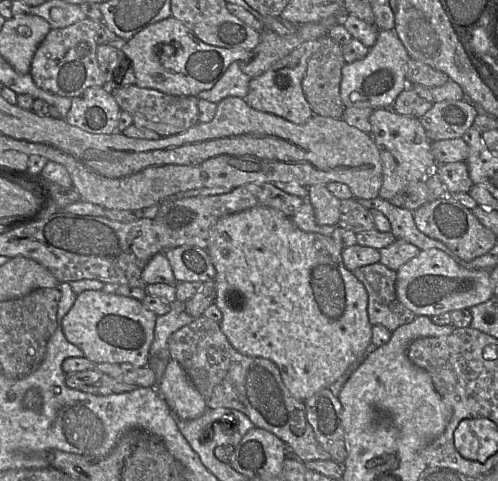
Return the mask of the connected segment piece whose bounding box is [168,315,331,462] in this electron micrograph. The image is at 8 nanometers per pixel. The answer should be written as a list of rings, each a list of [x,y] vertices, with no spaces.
[[[203,315],[174,332],[168,342],[168,358],[181,365],[209,409],[229,408],[242,412],[255,427],[265,429],[281,439],[295,453],[296,459],[302,462],[331,460],[331,455],[318,443],[307,421],[304,402],[297,400],[288,391],[277,366],[268,359],[249,357],[238,352],[222,332],[219,323]]]

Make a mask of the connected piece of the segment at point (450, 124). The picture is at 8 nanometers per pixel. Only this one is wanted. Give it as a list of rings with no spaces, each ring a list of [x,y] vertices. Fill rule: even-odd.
[[[444,100],[434,103],[420,117],[428,138],[433,141],[461,138],[478,115],[473,104],[466,100]]]

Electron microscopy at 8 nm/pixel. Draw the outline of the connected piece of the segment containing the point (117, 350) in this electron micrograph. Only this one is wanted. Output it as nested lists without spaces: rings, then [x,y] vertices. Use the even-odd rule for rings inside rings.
[[[86,290],[77,298],[62,320],[62,331],[68,342],[75,345],[93,364],[129,363],[136,367],[150,364],[150,347],[154,340],[157,315],[142,302],[102,290]]]

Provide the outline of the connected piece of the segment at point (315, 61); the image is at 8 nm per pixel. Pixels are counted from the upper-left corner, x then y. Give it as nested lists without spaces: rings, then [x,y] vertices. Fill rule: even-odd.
[[[328,35],[319,39],[319,47],[310,56],[302,79],[302,90],[314,114],[342,118],[345,106],[340,98],[342,68],[345,64],[342,45]]]

